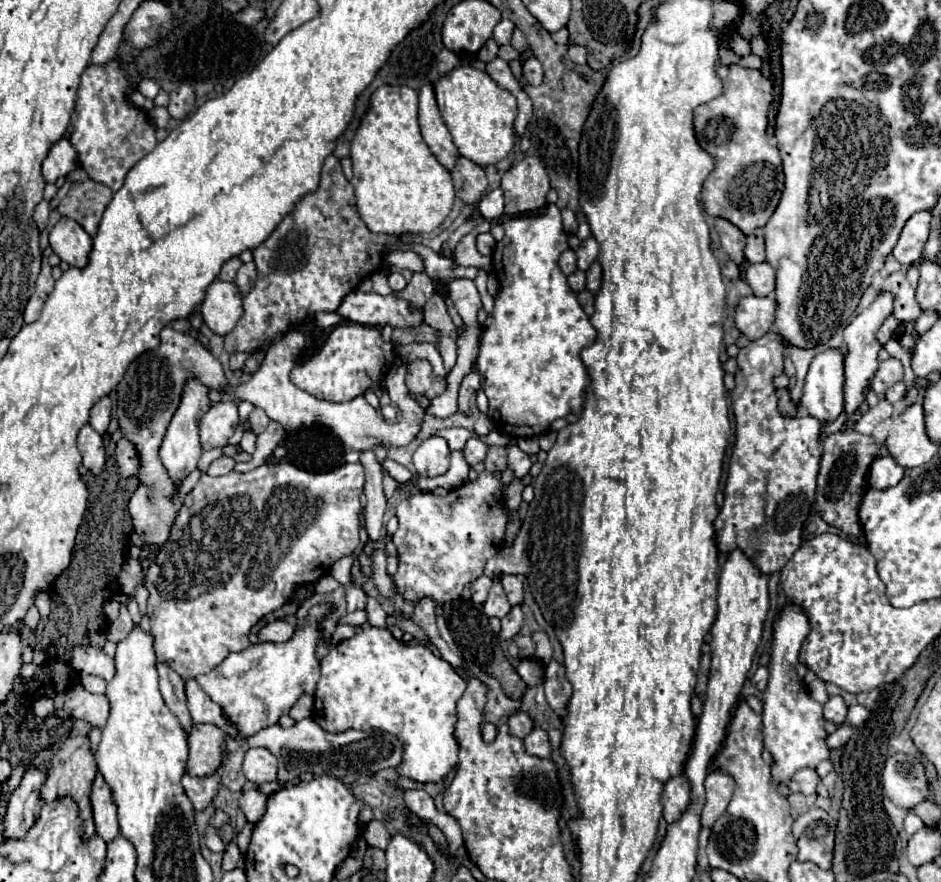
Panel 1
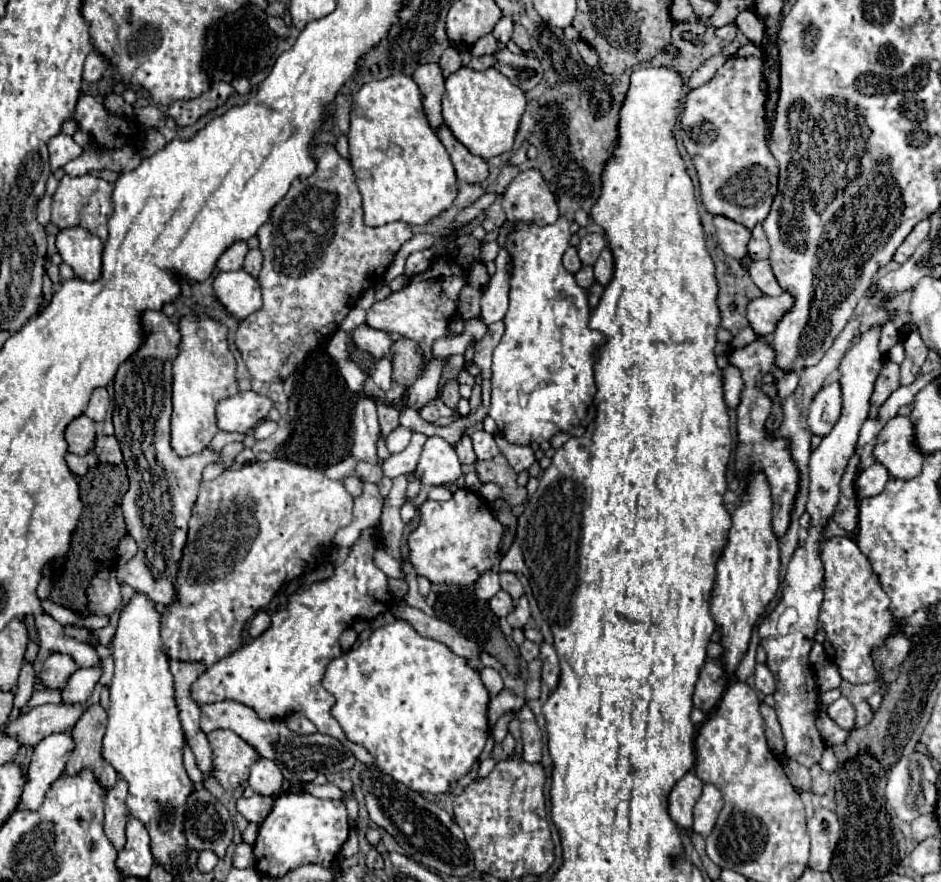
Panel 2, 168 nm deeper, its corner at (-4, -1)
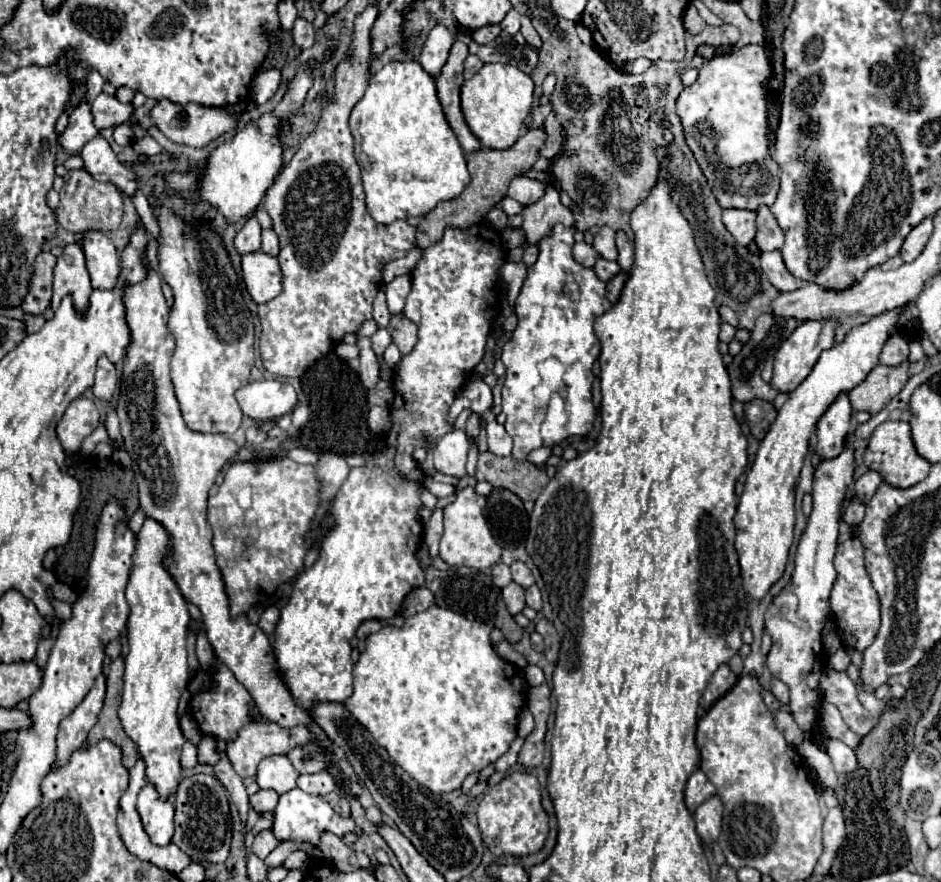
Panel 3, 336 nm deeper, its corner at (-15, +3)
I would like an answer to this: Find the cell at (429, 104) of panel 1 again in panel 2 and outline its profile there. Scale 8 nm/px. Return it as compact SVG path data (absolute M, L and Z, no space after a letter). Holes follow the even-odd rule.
M438 64L418 66L418 70L414 72L412 78L422 92L422 102L424 102L424 112L426 112L428 124L434 130L438 130L444 124L444 118L442 118L442 96L444 96L442 70Z

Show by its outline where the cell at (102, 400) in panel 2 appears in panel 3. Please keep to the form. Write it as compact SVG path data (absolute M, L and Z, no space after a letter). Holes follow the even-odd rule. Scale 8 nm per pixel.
M101 356L97 360L97 374L95 374L95 384L93 384L93 394L101 400L111 402L115 390L117 390L115 364L109 362L107 356Z

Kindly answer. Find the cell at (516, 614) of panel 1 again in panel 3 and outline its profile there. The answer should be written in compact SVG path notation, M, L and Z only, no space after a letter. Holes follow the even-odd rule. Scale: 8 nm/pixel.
M535 584L527 588L527 606L531 606L537 612L541 610L541 592L539 592L539 588Z

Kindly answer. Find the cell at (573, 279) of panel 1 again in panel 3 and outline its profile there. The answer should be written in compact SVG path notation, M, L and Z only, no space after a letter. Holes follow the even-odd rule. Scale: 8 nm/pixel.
M597 258L593 270L595 270L595 274L597 274L603 282L607 282L607 280L611 280L613 276L617 276L617 274L623 272L617 262L609 262L609 260L605 260L605 258Z

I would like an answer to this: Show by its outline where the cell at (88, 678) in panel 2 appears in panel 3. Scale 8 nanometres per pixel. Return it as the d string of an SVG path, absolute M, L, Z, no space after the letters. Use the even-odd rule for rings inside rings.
M99 676L89 690L89 694L83 698L83 702L59 724L57 732L57 762L55 766L61 766L67 762L67 758L87 742L89 730L95 726L97 716L103 708L105 698L105 676Z

